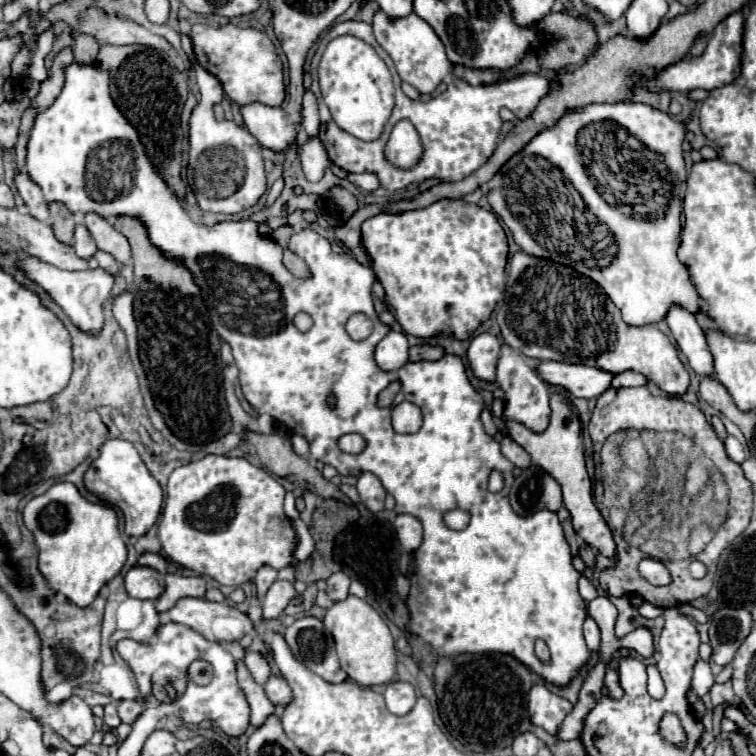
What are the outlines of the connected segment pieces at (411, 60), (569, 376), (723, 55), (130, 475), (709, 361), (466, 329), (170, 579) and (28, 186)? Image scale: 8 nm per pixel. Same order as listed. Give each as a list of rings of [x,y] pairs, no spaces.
[[[376,11],[372,25],[374,25],[376,41],[392,57],[400,79],[414,85],[420,93],[434,93],[434,89],[442,83],[442,79],[448,73],[452,73],[452,63],[446,57],[440,37],[416,13],[410,13],[404,19],[388,19],[384,11]]]
[[[540,361],[534,371],[554,387],[566,389],[574,397],[600,397],[612,381],[612,375],[588,365],[568,365],[558,361]]]
[[[736,11],[714,29],[702,57],[698,57],[698,59],[686,57],[686,59],[678,61],[676,65],[666,67],[654,79],[650,79],[646,83],[646,87],[652,91],[662,91],[662,87],[670,89],[670,91],[690,91],[690,89],[712,91],[714,87],[724,87],[728,83],[734,83],[740,77],[740,51],[744,51],[742,37],[744,37],[744,15],[740,11]]]
[[[108,439],[100,447],[98,457],[90,463],[90,467],[84,473],[84,485],[100,501],[114,505],[122,511],[126,521],[126,535],[140,537],[148,533],[160,517],[160,509],[164,501],[162,489],[158,481],[148,473],[136,447],[126,439]]]
[[[672,307],[666,315],[666,323],[680,347],[680,351],[686,355],[688,365],[700,375],[714,377],[714,359],[708,351],[708,341],[704,339],[704,331],[698,325],[696,317],[680,307]]]
[[[440,199],[424,209],[414,209],[414,211],[404,211],[404,213],[380,213],[368,221],[364,221],[362,225],[362,245],[372,261],[372,269],[376,273],[376,279],[382,283],[384,287],[384,295],[386,295],[386,305],[390,309],[394,309],[394,317],[400,323],[400,327],[404,329],[404,333],[410,333],[414,337],[420,339],[428,339],[434,335],[454,335],[458,341],[468,339],[484,321],[488,321],[488,317],[492,315],[494,307],[502,301],[504,297],[504,283],[506,283],[506,263],[508,263],[508,239],[506,233],[500,225],[500,221],[496,219],[496,215],[488,209],[482,209],[478,205],[466,203],[462,199]]]
[[[168,573],[166,575],[166,589],[156,599],[156,611],[168,611],[176,605],[182,597],[204,597],[206,581],[202,577],[182,577]]]
[[[16,171],[14,181],[16,181],[16,189],[18,189],[20,197],[24,199],[26,207],[30,209],[30,213],[32,213],[36,219],[46,221],[46,219],[48,219],[48,205],[46,205],[44,197],[42,197],[40,187],[28,177],[26,171]]]

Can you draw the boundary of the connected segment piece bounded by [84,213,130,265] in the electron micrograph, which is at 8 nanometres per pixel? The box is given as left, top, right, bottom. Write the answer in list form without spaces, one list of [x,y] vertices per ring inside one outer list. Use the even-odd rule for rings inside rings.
[[[86,213],[84,215],[84,225],[92,233],[92,237],[96,241],[96,247],[100,251],[110,253],[122,265],[126,265],[130,261],[130,245],[128,245],[128,239],[122,233],[118,233],[110,225],[108,219],[104,219],[104,217],[96,215],[96,213]]]

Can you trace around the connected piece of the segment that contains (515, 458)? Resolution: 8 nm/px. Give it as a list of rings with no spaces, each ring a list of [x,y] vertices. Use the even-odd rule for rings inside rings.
[[[504,437],[502,443],[500,443],[500,447],[502,447],[502,455],[506,459],[510,459],[516,467],[526,469],[530,465],[530,455],[516,441],[512,441],[510,437]]]

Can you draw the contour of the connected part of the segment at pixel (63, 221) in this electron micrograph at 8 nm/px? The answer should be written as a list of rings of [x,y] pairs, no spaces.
[[[50,203],[50,225],[54,229],[54,235],[58,241],[62,243],[72,243],[72,235],[74,235],[74,215],[62,205],[62,203]]]

